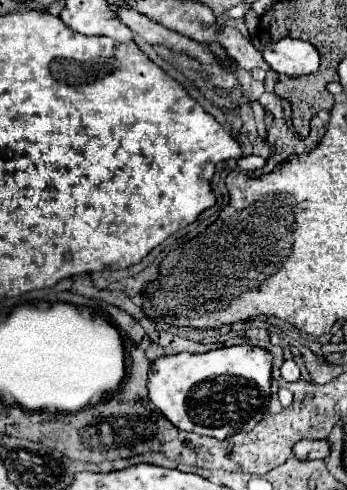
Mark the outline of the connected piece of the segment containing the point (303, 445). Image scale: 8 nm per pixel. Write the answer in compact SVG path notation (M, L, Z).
M298 441L294 445L296 459L326 459L330 453L328 441Z

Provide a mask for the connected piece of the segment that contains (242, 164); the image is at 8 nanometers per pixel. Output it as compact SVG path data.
M248 155L248 157L240 157L238 159L238 167L244 171L254 171L254 169L262 169L266 165L264 157L258 155Z

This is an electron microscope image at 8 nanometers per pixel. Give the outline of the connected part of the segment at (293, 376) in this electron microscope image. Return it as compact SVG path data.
M292 359L284 361L282 367L280 367L280 377L282 377L284 381L298 381L298 379L300 379L300 369L298 369L298 365L296 365Z

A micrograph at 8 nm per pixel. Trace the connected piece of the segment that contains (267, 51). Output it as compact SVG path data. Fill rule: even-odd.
M282 39L276 47L260 47L264 61L280 75L302 77L318 71L318 51L300 39Z

